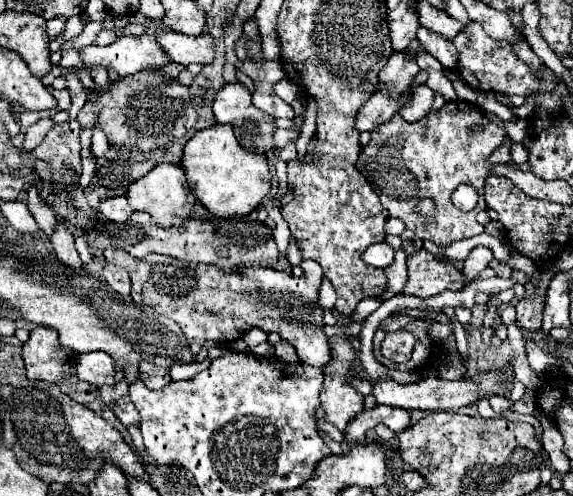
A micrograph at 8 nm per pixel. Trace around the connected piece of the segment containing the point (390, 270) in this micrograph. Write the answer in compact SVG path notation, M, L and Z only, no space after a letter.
M400 249L394 252L394 260L392 260L390 266L384 268L384 274L388 278L388 288L379 297L385 301L398 294L398 292L402 292L402 288L406 284L408 272L406 272L406 254L404 254L404 250Z

